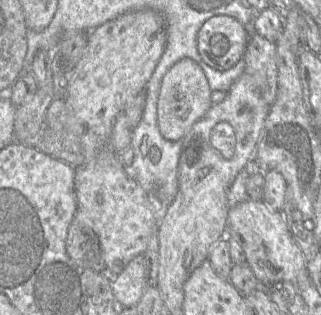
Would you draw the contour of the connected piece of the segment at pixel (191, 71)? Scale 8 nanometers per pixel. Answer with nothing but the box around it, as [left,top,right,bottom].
[157,58,211,141]

